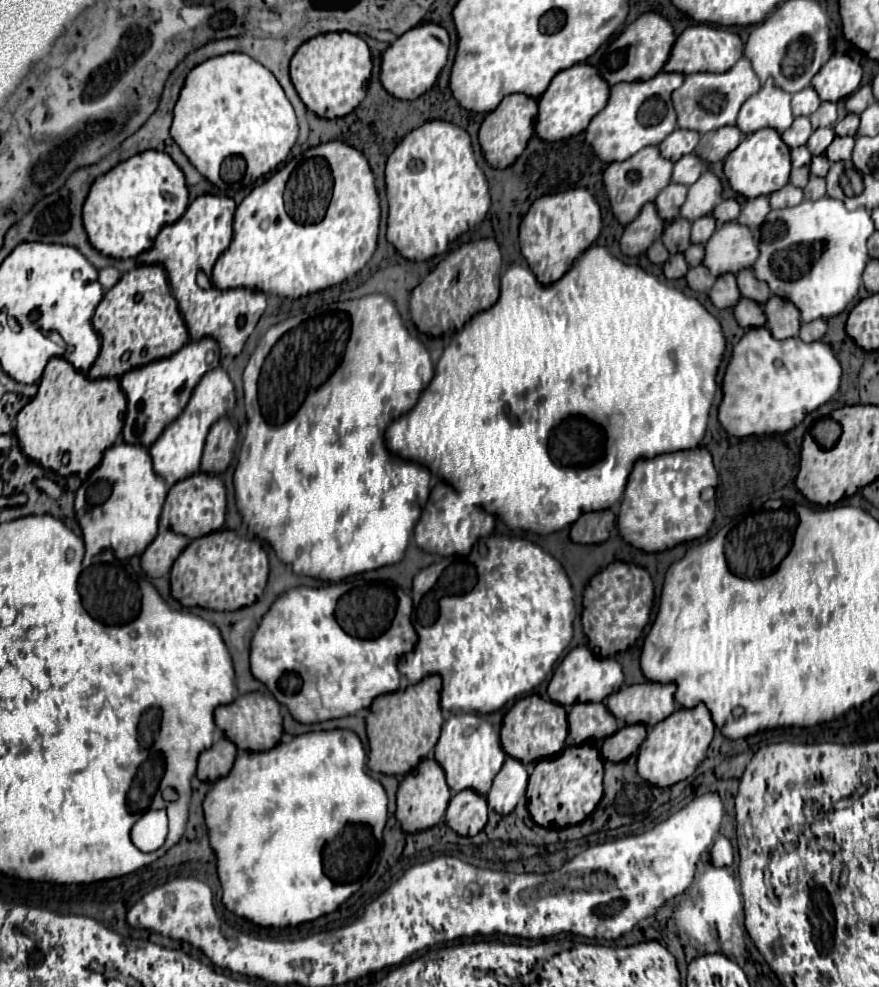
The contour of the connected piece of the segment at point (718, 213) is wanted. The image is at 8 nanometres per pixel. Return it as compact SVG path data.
M727 199L723 201L721 205L717 205L713 209L713 217L719 221L719 223L727 223L727 221L735 221L739 217L739 205L735 199Z

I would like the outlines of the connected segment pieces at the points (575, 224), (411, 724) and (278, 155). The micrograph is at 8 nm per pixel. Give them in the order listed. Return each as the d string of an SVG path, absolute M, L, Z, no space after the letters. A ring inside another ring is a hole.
M571 189L557 195L545 195L531 205L529 213L521 221L519 233L521 253L529 269L537 277L537 281L543 285L551 285L553 281L559 281L571 269L573 261L593 245L599 231L601 231L601 211L587 189Z
M429 675L421 683L377 697L367 715L369 737L369 769L383 775L407 775L435 747L443 723L439 707L441 677ZM411 695L411 699L409 699Z
M225 53L189 71L173 109L171 137L209 183L225 189L237 181L253 183L285 161L297 141L297 119L267 67L245 53Z

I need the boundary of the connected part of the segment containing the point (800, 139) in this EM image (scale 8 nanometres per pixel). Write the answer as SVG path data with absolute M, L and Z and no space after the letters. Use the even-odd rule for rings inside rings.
M797 117L793 125L783 133L783 141L793 149L799 145L805 145L811 133L813 133L813 127L809 123L809 117Z

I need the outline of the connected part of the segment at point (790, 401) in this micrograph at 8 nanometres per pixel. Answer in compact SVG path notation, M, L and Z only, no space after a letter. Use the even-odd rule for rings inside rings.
M767 327L749 329L741 341L733 347L731 361L723 379L723 401L719 405L719 423L729 435L765 435L765 433L785 433L801 423L811 411L827 403L839 389L841 365L835 359L829 345L823 341L803 343L799 337L777 341L771 337Z

